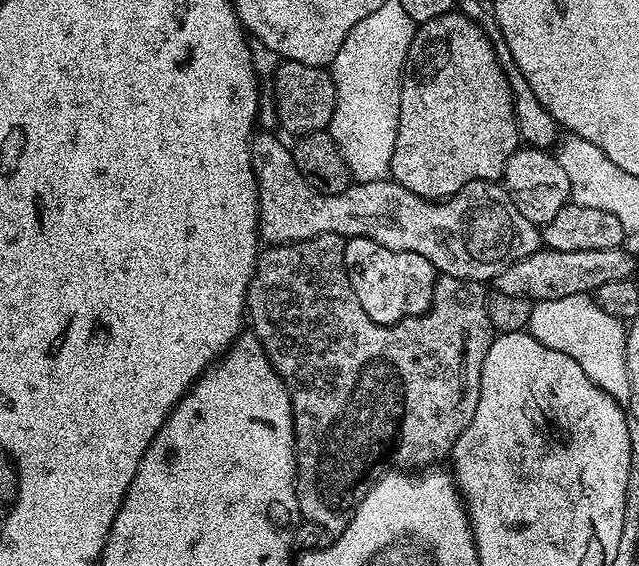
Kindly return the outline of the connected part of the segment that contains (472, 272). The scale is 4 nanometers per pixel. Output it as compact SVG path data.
M274 133L255 134L250 141L250 156L252 157L252 169L254 176L258 179L258 233L259 236L267 244L283 244L304 242L306 239L315 238L320 234L338 234L343 237L361 237L363 239L371 239L376 241L376 245L384 245L384 249L396 249L397 251L411 251L412 253L420 253L420 257L424 257L434 266L435 272L451 275L452 277L460 277L461 279L476 279L479 281L493 280L498 272L504 267L509 267L511 263L518 263L524 257L528 257L533 251L539 250L540 247L540 231L535 223L528 221L528 217L524 217L524 213L520 213L520 209L516 209L516 205L512 205L512 197L506 192L505 186L499 185L494 181L481 179L480 181L472 181L468 185L464 185L464 189L460 189L457 195L450 196L445 201L431 201L429 199L421 199L416 193L412 193L408 189L404 189L404 185L395 183L393 178L377 179L376 181L368 181L367 183L351 182L348 189L344 189L335 195L326 195L322 191L316 190L310 182L302 174L302 170L296 165L294 160L294 152L289 146L285 147Z

